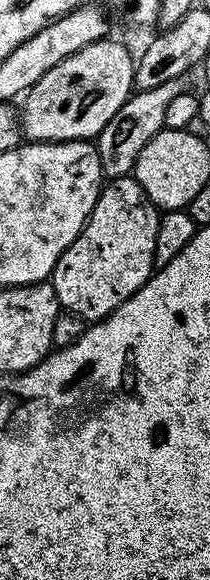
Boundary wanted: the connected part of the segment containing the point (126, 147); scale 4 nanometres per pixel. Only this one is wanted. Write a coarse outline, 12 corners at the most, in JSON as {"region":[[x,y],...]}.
{"region":[[184,79],[134,91],[95,137],[106,177],[130,175]]}

